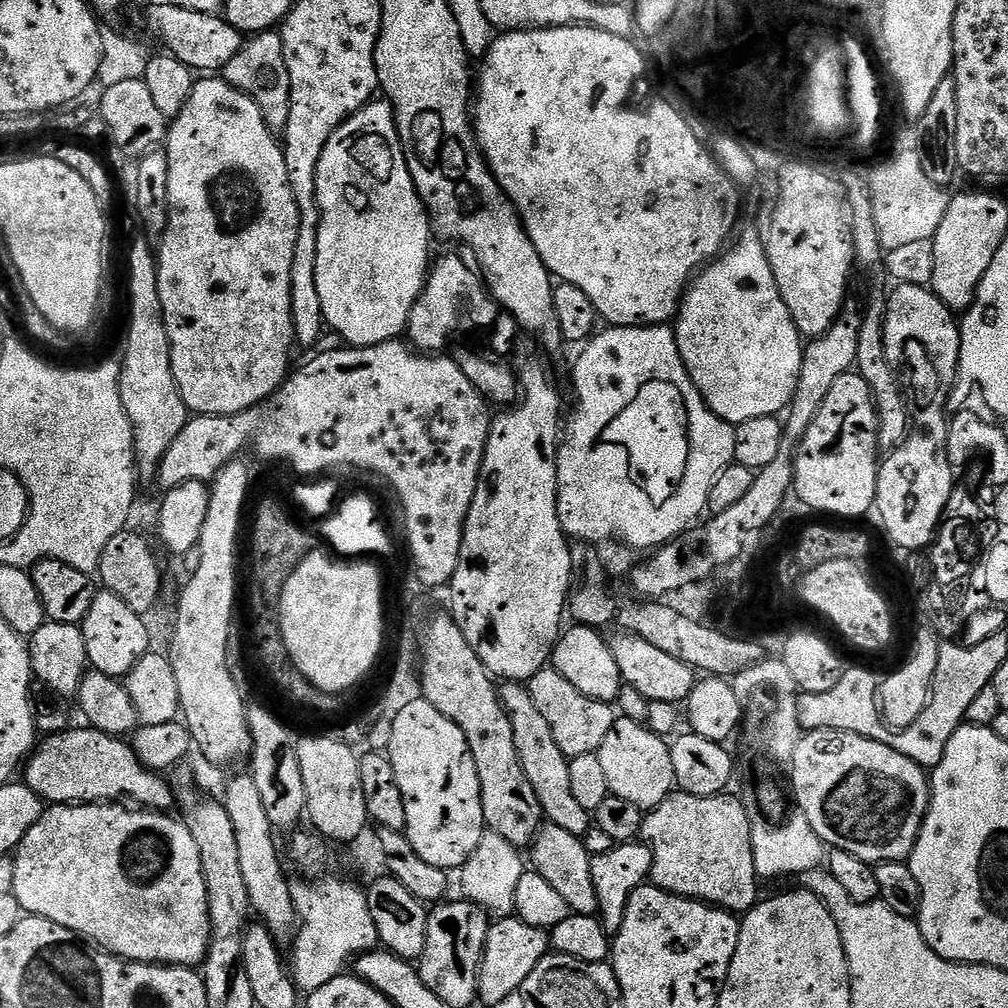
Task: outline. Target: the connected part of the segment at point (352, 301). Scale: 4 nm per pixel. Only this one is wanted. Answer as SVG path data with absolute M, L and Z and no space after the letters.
M373 99L334 130L318 158L316 197L320 207L316 281L325 325L354 348L403 337L410 310L424 288L430 267L428 247L434 233L428 211L416 193L396 129L396 115L387 99Z

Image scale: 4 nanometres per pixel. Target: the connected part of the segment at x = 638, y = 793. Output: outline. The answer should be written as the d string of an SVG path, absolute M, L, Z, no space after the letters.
M618 718L606 734L599 753L602 771L606 773L606 786L611 795L626 798L642 810L657 808L674 791L674 762L669 741L654 734L644 724Z

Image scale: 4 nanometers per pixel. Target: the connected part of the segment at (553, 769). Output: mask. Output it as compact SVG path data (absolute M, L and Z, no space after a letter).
M504 682L499 685L500 701L510 718L510 726L514 730L514 746L518 750L518 758L530 786L534 786L534 794L538 794L540 808L544 811L544 820L554 826L562 826L562 830L583 838L590 827L590 814L574 798L572 787L570 786L570 766L569 757L558 750L558 742L554 742L554 733L550 731L550 726L546 718L542 718L542 713L538 711L538 706L534 706L534 698L530 698L530 690L520 682Z

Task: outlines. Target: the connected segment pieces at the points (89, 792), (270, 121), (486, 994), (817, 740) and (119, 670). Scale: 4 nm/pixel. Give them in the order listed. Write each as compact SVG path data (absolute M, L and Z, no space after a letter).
M72 726L57 736L44 736L23 769L23 783L40 793L41 800L45 802L135 802L144 810L167 809L168 784L163 775L154 774L152 769L145 768L127 743L117 737L106 736L91 726L83 727Z
M279 31L249 35L238 54L226 62L222 78L253 100L258 110L262 110L262 118L273 134L283 133L284 127L290 122L290 70L286 70L286 54L282 50Z
M515 918L496 920L488 929L486 946L480 959L480 977L478 978L479 1003L500 1004L517 995L521 986L530 978L530 970L538 966L543 956L549 955L550 936L543 928L526 926L526 922Z
M818 728L805 731L801 735L800 741L794 749L790 770L792 770L792 792L796 795L797 806L795 804L795 807L800 814L806 816L807 821L810 822L810 825L817 832L818 838L824 841L829 849L846 850L850 854L854 854L854 858L862 858L862 862L873 866L889 864L891 860L904 862L911 856L916 845L916 839L920 833L920 827L928 813L928 803L932 797L932 785L929 773L921 768L920 765L915 764L910 758L906 758L906 754L898 754L898 750L894 750L889 744L883 744L853 732L839 732L833 728Z
M107 590L97 591L82 625L89 665L107 676L127 677L129 670L150 651L148 622L145 617L130 610L130 606L126 606L118 594Z

